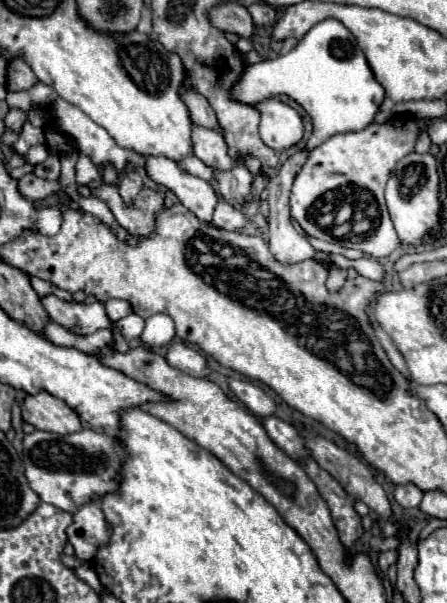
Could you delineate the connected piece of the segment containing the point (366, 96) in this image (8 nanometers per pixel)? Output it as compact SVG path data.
M324 19L322 23L314 25L298 41L298 45L292 51L288 51L286 55L260 61L256 65L248 65L244 71L244 77L240 77L240 81L236 83L236 89L234 89L234 97L238 101L250 103L250 105L256 105L256 103L266 101L266 99L274 99L278 95L288 95L290 99L298 101L304 107L304 111L312 117L314 133L308 139L308 145L306 145L308 149L318 147L320 143L324 143L332 135L354 133L354 131L366 129L374 121L374 117L380 111L380 105L384 101L384 89L376 81L376 77L374 77L362 49L358 47L354 35L336 19Z

